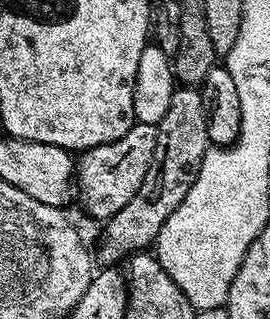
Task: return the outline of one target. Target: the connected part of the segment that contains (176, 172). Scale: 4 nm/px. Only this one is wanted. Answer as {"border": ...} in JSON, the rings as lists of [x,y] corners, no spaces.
{"border":[[[174,87],[171,106],[167,106],[163,122],[157,124],[155,154],[151,157],[151,166],[147,166],[147,178],[143,178],[143,186],[135,190],[135,198],[131,198],[131,202],[127,202],[127,206],[123,206],[119,214],[104,221],[105,233],[101,236],[97,252],[95,248],[96,259],[102,265],[118,265],[133,253],[144,252],[156,245],[159,230],[163,230],[163,222],[167,222],[167,218],[171,218],[171,214],[179,210],[179,202],[187,198],[187,190],[191,190],[205,153],[211,147],[207,134],[208,121],[203,110],[200,87]]]}

